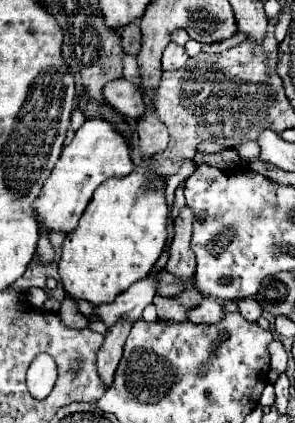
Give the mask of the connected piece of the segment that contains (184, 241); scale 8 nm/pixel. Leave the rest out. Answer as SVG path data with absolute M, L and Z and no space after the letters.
M184 207L184 211L178 215L174 223L176 235L166 265L166 271L184 283L194 277L194 253L190 251L190 223L192 223L192 213L188 211L188 207Z

